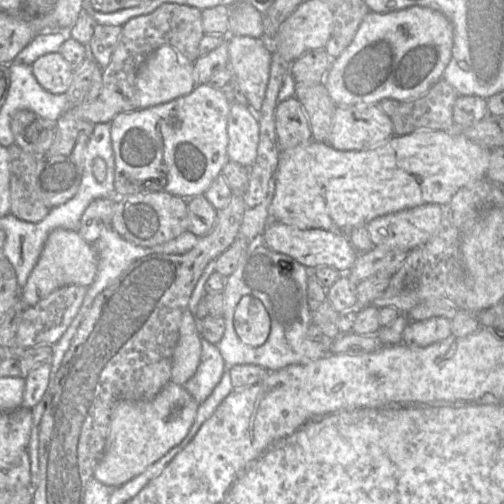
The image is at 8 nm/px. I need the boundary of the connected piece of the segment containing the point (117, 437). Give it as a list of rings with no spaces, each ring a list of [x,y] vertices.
[[[170,381],[148,401],[119,401],[111,415],[103,456],[94,470],[94,478],[109,487],[120,487],[145,471],[189,433],[198,404],[184,386]]]

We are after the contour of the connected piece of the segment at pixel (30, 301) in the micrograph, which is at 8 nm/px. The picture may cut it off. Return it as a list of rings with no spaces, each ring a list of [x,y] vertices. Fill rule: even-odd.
[[[55,229],[48,235],[26,285],[20,288],[20,299],[25,307],[30,307],[61,287],[67,285],[88,287],[96,277],[97,268],[98,255],[92,244],[86,242],[78,231]]]

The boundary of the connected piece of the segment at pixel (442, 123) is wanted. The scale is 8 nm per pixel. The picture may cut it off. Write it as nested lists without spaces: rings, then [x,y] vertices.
[[[444,79],[435,83],[423,96],[404,102],[390,116],[394,135],[417,130],[447,130],[454,125],[453,106],[459,93]]]

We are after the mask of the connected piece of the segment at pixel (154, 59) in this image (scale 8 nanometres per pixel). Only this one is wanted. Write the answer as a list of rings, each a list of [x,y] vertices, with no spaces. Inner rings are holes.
[[[162,45],[141,65],[136,77],[136,108],[146,109],[190,94],[197,86],[194,66],[171,46]]]

